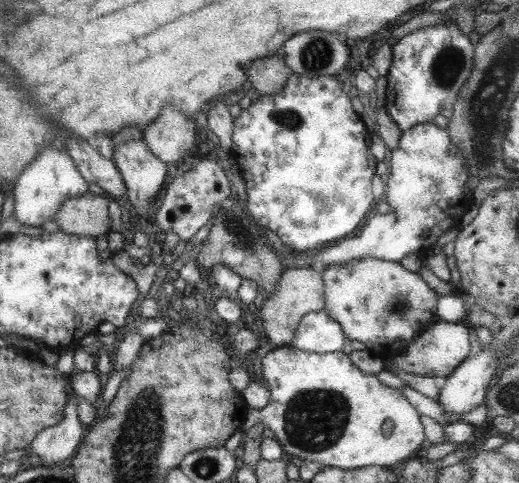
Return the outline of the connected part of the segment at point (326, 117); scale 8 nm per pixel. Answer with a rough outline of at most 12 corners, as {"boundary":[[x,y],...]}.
{"boundary":[[292,73],[233,118],[246,213],[294,253],[372,203],[371,133]]}

